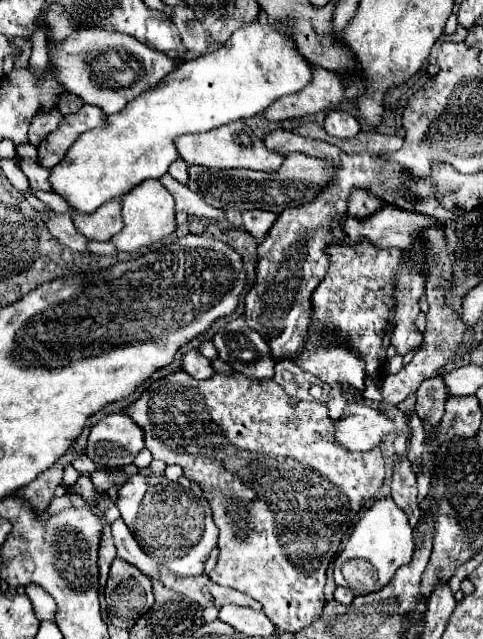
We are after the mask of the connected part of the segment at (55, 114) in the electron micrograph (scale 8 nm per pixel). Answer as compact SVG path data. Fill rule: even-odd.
M58 108L50 110L50 112L44 112L44 114L36 114L36 118L32 118L32 126L28 130L28 140L30 144L38 146L46 134L50 134L52 130L56 130L56 126L60 124L62 120L62 114Z

